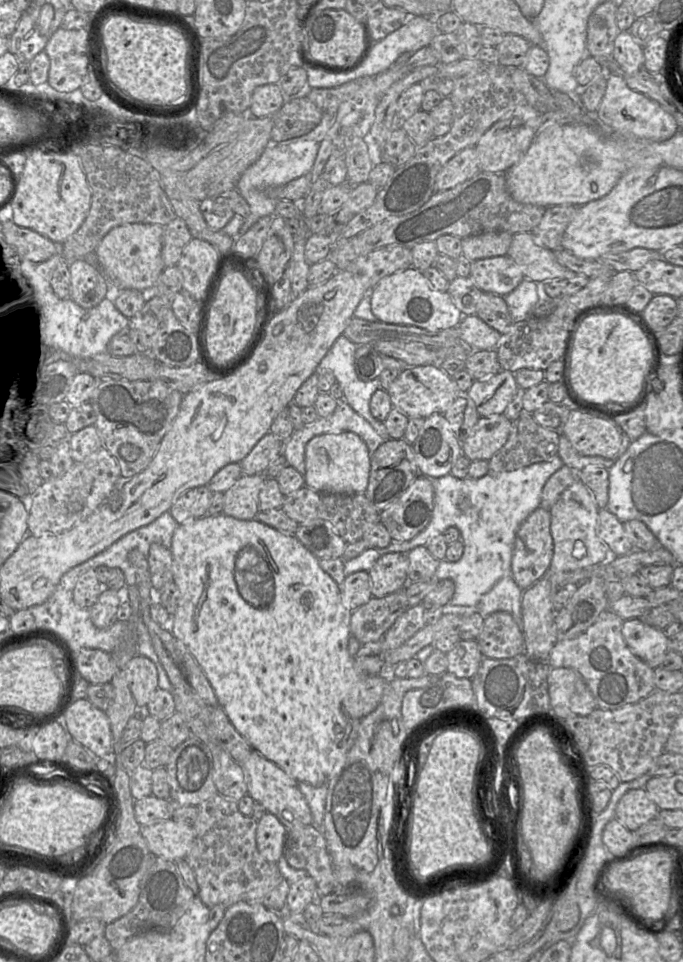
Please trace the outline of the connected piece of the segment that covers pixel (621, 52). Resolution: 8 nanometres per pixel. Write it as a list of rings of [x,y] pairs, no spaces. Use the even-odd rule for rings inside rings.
[[[621,31],[614,41],[613,60],[623,74],[634,74],[644,68],[643,46],[628,31]]]

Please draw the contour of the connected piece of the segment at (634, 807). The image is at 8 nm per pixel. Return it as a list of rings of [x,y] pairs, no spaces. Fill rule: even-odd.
[[[644,788],[630,790],[619,800],[615,818],[632,832],[657,817],[659,808],[649,798]]]

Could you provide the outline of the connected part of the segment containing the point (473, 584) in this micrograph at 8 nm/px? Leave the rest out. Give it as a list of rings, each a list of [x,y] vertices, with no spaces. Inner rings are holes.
[[[559,456],[527,467],[500,473],[488,473],[481,478],[459,479],[451,474],[434,478],[429,477],[434,488],[433,515],[428,526],[413,539],[405,542],[393,541],[385,548],[368,548],[356,558],[345,561],[344,572],[347,575],[358,571],[369,571],[375,562],[388,553],[406,554],[413,548],[424,546],[429,540],[441,535],[446,529],[455,527],[461,534],[464,546],[462,557],[456,562],[442,560],[436,569],[434,580],[452,580],[455,584],[453,597],[448,604],[476,607],[481,597],[500,579],[510,576],[511,561],[516,532],[522,522],[541,504],[542,489],[549,477],[563,466]]]

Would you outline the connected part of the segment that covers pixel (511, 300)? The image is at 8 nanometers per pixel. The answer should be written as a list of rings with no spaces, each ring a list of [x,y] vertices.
[[[525,278],[513,291],[503,297],[512,322],[520,322],[531,316],[532,309],[541,301],[541,285]]]

